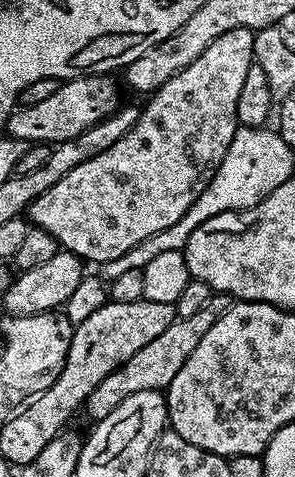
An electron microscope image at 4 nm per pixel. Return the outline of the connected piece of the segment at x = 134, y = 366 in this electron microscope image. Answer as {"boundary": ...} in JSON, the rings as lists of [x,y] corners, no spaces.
{"boundary":[[[212,292],[208,305],[197,310],[194,315],[176,316],[171,325],[165,327],[165,331],[157,335],[157,339],[153,339],[153,343],[145,343],[141,351],[129,355],[129,359],[125,359],[121,367],[117,367],[112,373],[105,375],[105,379],[101,379],[101,384],[111,387],[113,403],[119,405],[125,399],[129,399],[129,395],[137,395],[137,391],[166,391],[169,383],[173,383],[177,371],[181,371],[185,359],[193,355],[197,343],[201,343],[202,337],[208,333],[209,327],[213,327],[213,323],[217,323],[217,319],[221,319],[221,315],[225,315],[225,311],[229,311],[232,304],[233,298],[228,293]]]}

